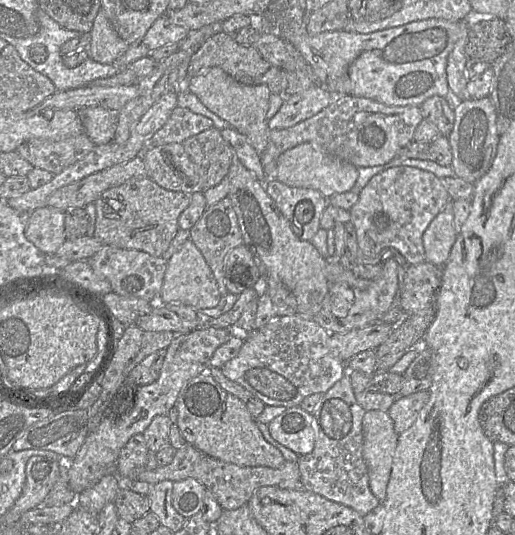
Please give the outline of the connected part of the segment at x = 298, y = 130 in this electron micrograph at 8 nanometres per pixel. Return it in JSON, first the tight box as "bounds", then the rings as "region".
{"bounds":[260,95,423,181],"region":[[[334,95],[334,101],[316,115],[281,130],[270,130],[266,150],[260,155],[266,181],[276,179],[279,156],[300,144],[312,143],[327,154],[359,167],[383,165],[413,141],[416,127],[423,120],[420,106],[388,106],[369,98]]]}

